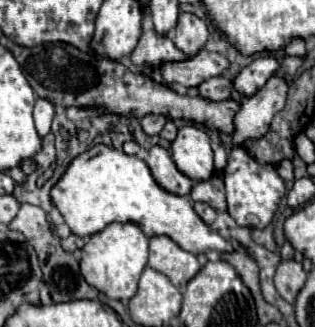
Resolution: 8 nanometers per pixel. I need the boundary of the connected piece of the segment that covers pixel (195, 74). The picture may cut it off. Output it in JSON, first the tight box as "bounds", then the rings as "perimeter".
{"bounds":[153,49,229,87],"perimeter":[[[201,49],[195,57],[185,59],[185,61],[171,61],[171,63],[161,63],[153,67],[153,73],[159,75],[165,83],[179,83],[183,87],[197,87],[205,79],[221,75],[229,67],[227,57]]]}

